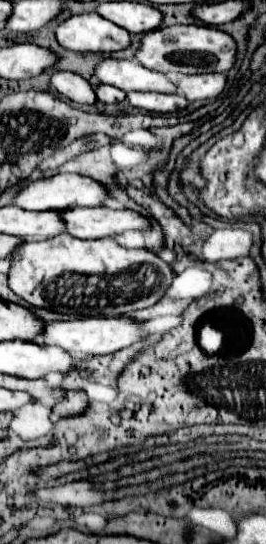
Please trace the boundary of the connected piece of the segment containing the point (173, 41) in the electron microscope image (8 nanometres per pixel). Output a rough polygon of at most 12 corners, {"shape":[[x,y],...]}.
{"shape":[[215,26],[147,32],[135,60],[149,70],[227,72],[235,42]]}

